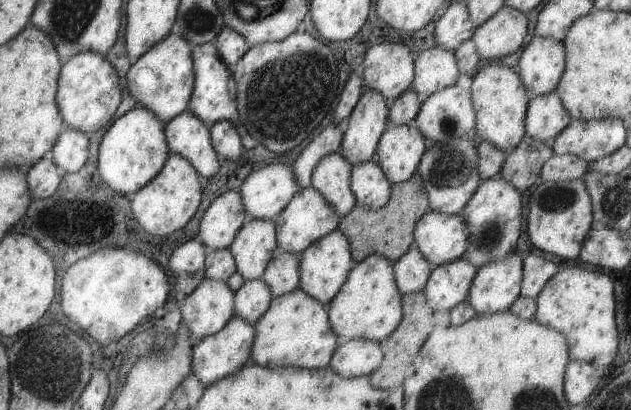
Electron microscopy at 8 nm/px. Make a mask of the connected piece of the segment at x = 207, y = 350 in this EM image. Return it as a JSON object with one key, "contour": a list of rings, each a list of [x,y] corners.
{"contour":[[[232,315],[217,332],[201,338],[192,344],[191,372],[200,384],[208,386],[211,382],[236,372],[250,362],[251,346],[255,335],[255,325],[243,318]]]}

